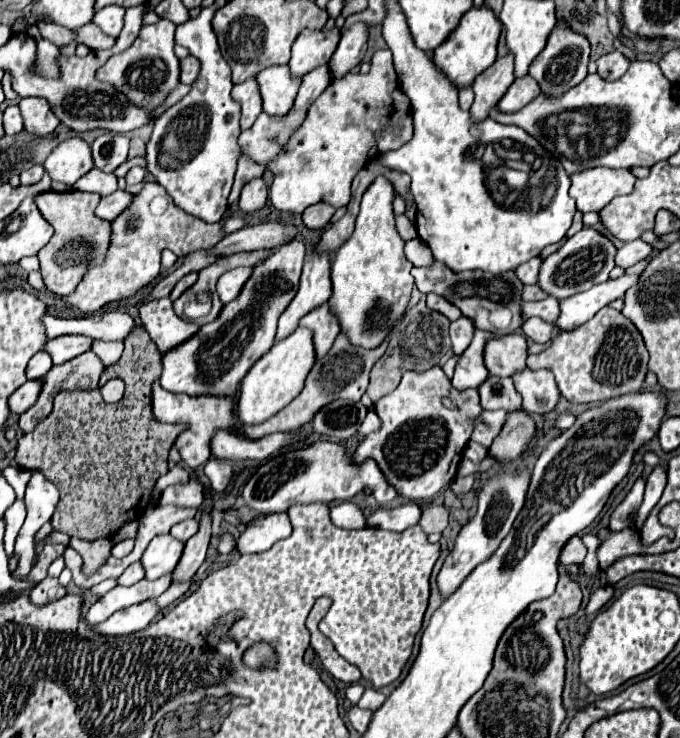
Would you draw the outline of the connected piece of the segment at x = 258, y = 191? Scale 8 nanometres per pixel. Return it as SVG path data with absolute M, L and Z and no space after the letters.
M259 176L259 178L249 180L243 186L241 198L239 198L239 208L241 208L241 212L251 214L255 210L261 210L265 206L265 200L267 200L267 186L265 186L265 180Z

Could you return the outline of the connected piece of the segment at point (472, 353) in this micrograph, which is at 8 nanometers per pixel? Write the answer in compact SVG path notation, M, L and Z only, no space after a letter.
M475 330L471 346L459 356L455 376L451 380L459 392L467 390L467 388L479 388L479 384L483 384L483 380L487 380L489 372L483 362L483 348L485 348L487 338L497 338L497 334Z

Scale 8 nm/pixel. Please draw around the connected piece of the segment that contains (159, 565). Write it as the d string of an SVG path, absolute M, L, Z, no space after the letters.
M161 534L161 536L155 536L149 544L149 548L145 550L141 562L143 562L143 568L145 568L145 578L147 580L155 580L157 576L163 576L167 572L171 572L181 554L183 554L183 548L185 544L171 538L169 534Z

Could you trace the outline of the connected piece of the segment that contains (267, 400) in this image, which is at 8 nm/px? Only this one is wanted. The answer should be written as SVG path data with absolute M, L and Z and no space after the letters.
M297 328L287 338L273 344L273 348L257 360L257 364L247 372L241 382L241 394L237 404L237 416L245 424L265 422L285 408L303 390L305 378L315 362L315 346L309 328Z

